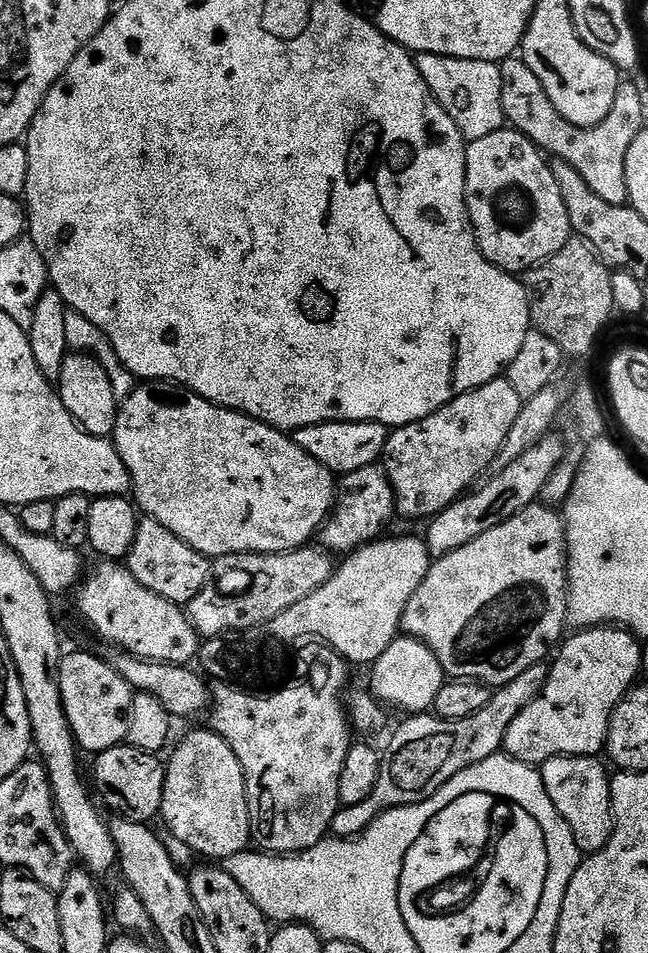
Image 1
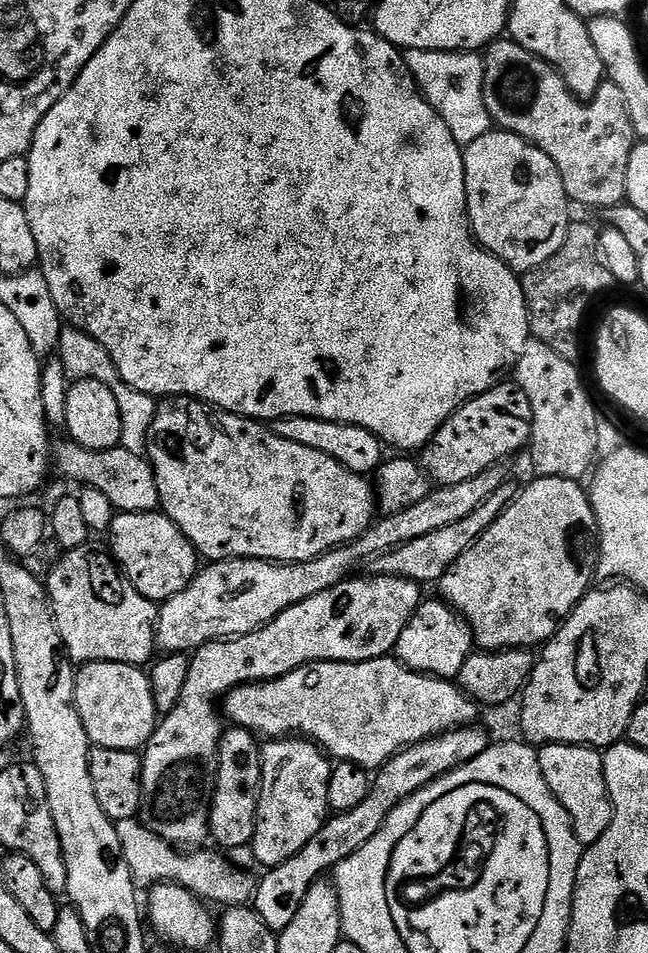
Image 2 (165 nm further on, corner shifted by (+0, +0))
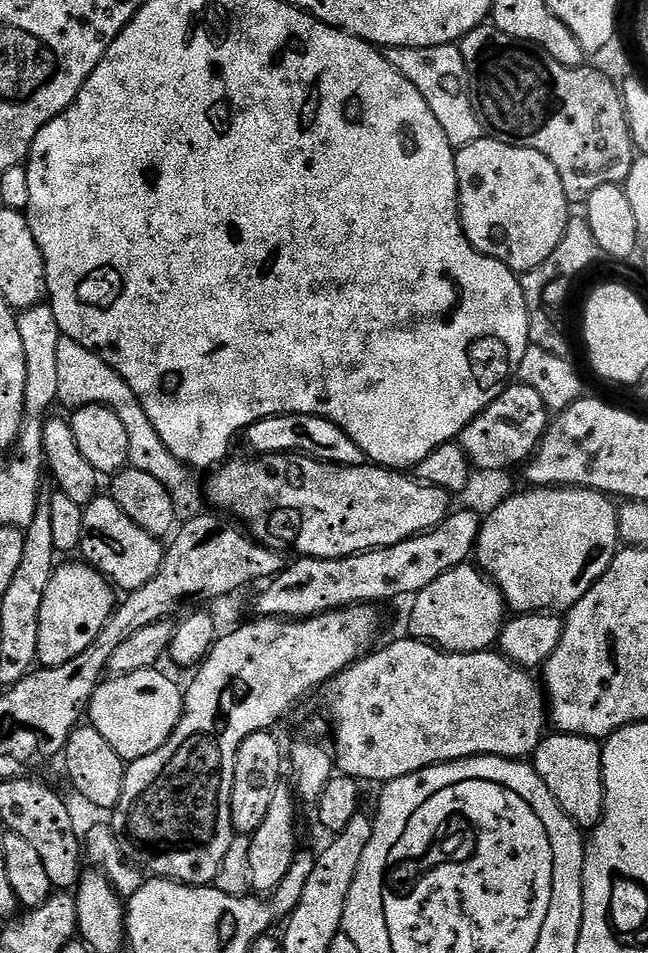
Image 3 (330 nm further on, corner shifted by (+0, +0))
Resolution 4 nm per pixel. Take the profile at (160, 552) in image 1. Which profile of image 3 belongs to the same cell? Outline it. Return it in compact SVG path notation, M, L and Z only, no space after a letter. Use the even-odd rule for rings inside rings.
M100 494L84 511L79 551L84 552L83 559L102 573L109 584L121 593L131 594L142 590L158 574L164 562L166 548L157 537L135 524L120 509L118 502L112 500L111 495Z

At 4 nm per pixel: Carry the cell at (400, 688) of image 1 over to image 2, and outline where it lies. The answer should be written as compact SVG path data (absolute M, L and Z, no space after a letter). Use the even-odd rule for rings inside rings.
M425 599L416 608L410 622L406 622L406 630L402 630L398 638L394 656L413 672L422 672L425 676L456 678L462 670L462 662L466 662L466 658L474 651L472 631L468 623L443 599L435 599Z

